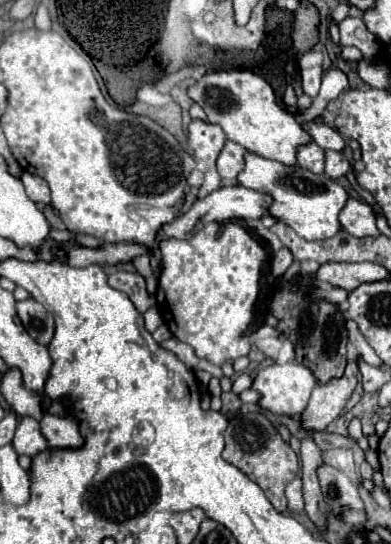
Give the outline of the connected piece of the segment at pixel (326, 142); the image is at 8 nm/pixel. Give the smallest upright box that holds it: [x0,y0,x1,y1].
[304,123,346,151]

